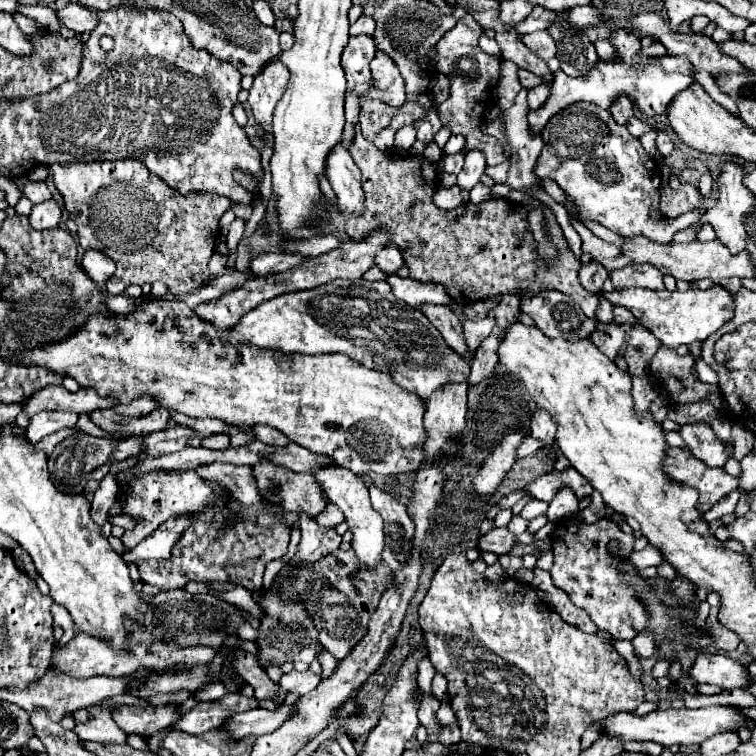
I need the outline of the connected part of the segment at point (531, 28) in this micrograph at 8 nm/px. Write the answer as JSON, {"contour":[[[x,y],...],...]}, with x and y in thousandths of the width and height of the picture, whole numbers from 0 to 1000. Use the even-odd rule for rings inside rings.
{"contour":[[[706,9],[704,17],[690,28],[685,30],[685,36],[680,36],[688,46],[693,44],[706,44],[706,41],[722,41],[728,36],[728,28],[735,22],[733,15],[725,15],[720,9]]]}

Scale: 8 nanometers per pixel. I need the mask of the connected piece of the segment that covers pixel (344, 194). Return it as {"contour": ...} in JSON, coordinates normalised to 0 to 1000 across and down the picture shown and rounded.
{"contour":[[[447,189],[447,194],[442,194],[442,200],[437,200],[437,205],[431,208],[431,234],[442,255],[447,258],[444,266],[455,287],[476,284],[481,279],[476,226],[452,189]]]}

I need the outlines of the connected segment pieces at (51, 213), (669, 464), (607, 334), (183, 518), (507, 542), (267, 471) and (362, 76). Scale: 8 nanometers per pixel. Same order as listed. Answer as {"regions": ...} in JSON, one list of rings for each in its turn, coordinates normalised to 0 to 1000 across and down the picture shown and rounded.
{"regions":[[[[71,263],[66,266],[58,266],[58,269],[50,269],[42,274],[42,282],[40,282],[40,298],[50,306],[61,306],[61,303],[74,303],[79,298],[79,287],[82,287],[82,279],[77,274],[77,269]]],[[[886,591],[876,612],[878,626],[894,636],[913,644],[921,644],[926,652],[923,676],[934,679],[955,657],[976,647],[976,634],[963,628],[958,620],[942,620],[923,610],[913,597]]],[[[791,427],[791,435],[783,440],[780,446],[786,451],[786,456],[802,467],[804,475],[815,475],[815,467],[820,462],[820,456],[825,454],[828,448],[828,440],[823,433],[817,430],[810,430],[810,427]]],[[[238,681],[230,687],[222,687],[220,692],[214,692],[214,697],[209,697],[209,702],[198,705],[190,716],[185,716],[177,726],[169,726],[164,731],[164,742],[167,747],[180,745],[183,739],[190,737],[204,737],[204,739],[222,739],[225,729],[230,724],[230,718],[235,718],[235,713],[241,710],[241,705],[257,694],[262,687],[251,687],[251,681]]],[[[664,697],[664,700],[651,700],[643,708],[638,708],[632,713],[632,726],[648,729],[661,737],[661,734],[672,734],[683,718],[685,718],[685,710],[675,705],[669,697]]],[[[347,610],[336,618],[336,631],[349,660],[378,676],[418,684],[431,671],[426,647],[418,642],[413,626],[386,626],[357,610]]],[[[487,46],[463,49],[455,70],[452,70],[452,91],[460,104],[460,118],[471,126],[484,123],[492,115],[489,81],[497,73],[495,52]]]]}

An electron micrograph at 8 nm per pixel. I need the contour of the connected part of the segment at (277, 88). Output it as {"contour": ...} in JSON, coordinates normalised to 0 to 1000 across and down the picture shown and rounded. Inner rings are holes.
{"contour":[[[370,78],[357,81],[347,91],[347,97],[336,102],[328,136],[331,136],[336,157],[352,176],[360,176],[360,168],[357,168],[360,149],[362,149],[368,131],[378,120],[378,110],[381,110],[381,94]]]}

